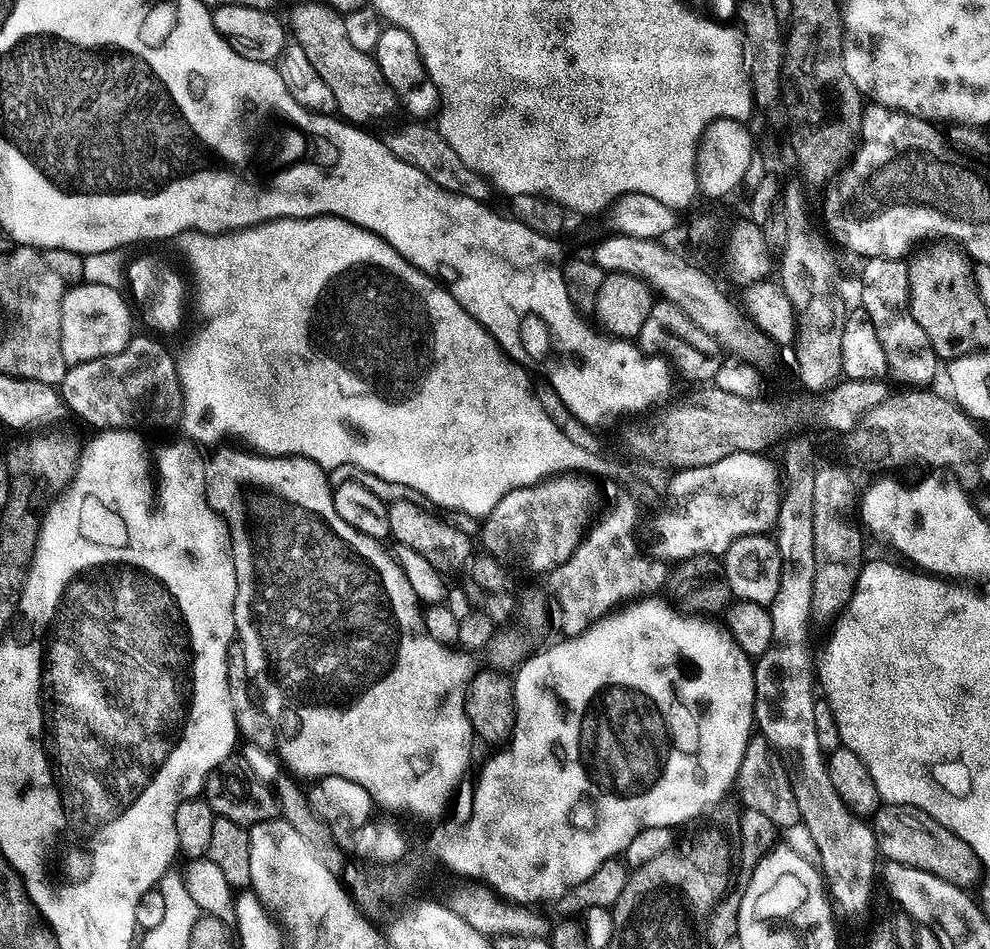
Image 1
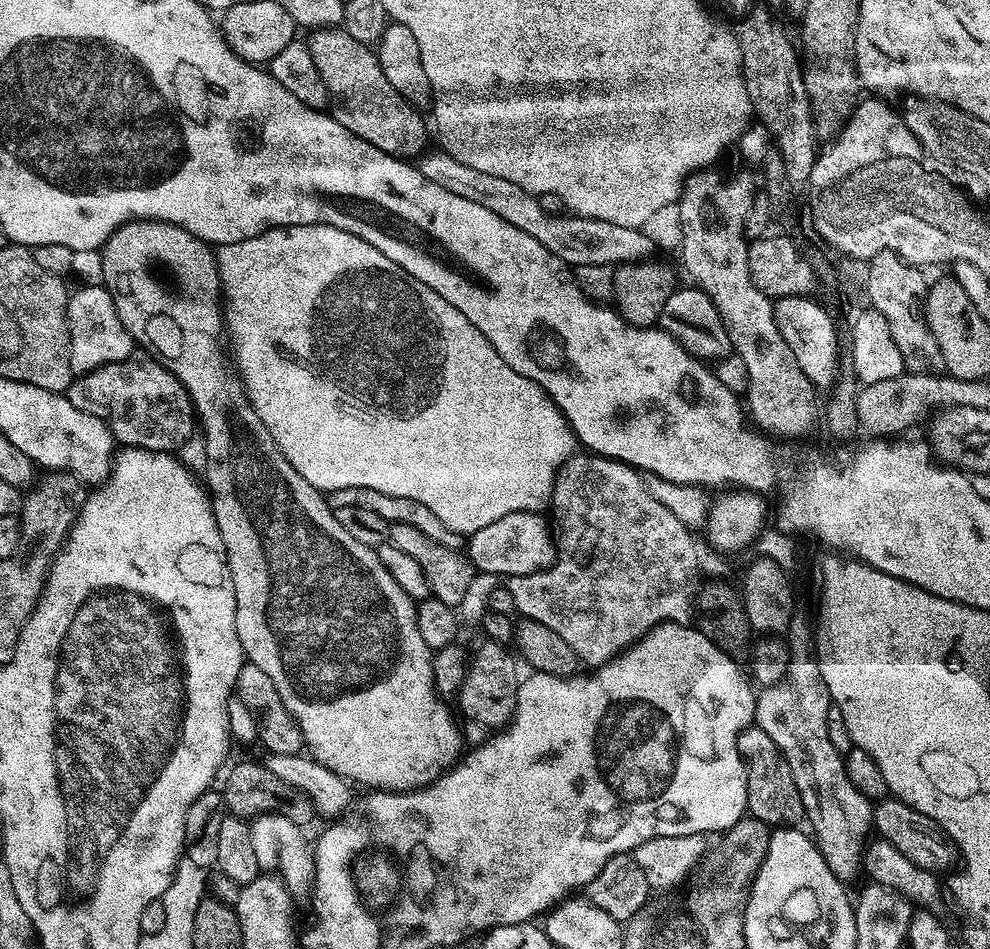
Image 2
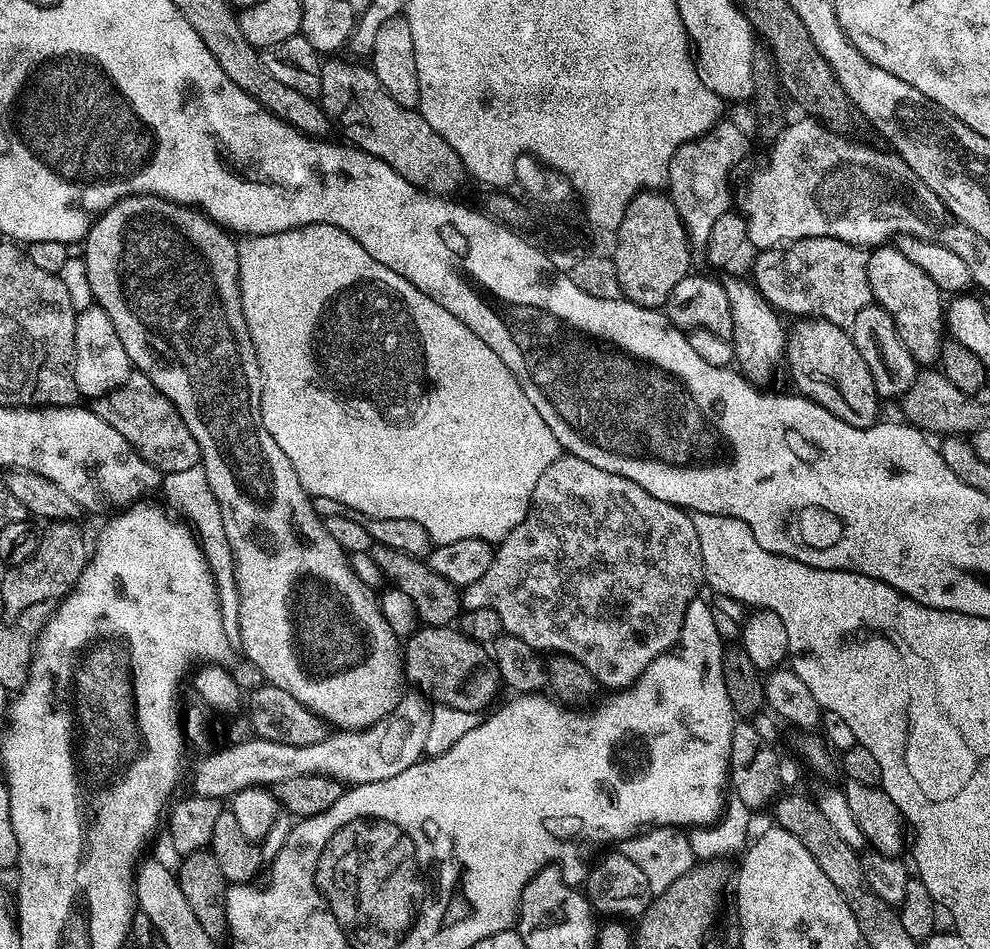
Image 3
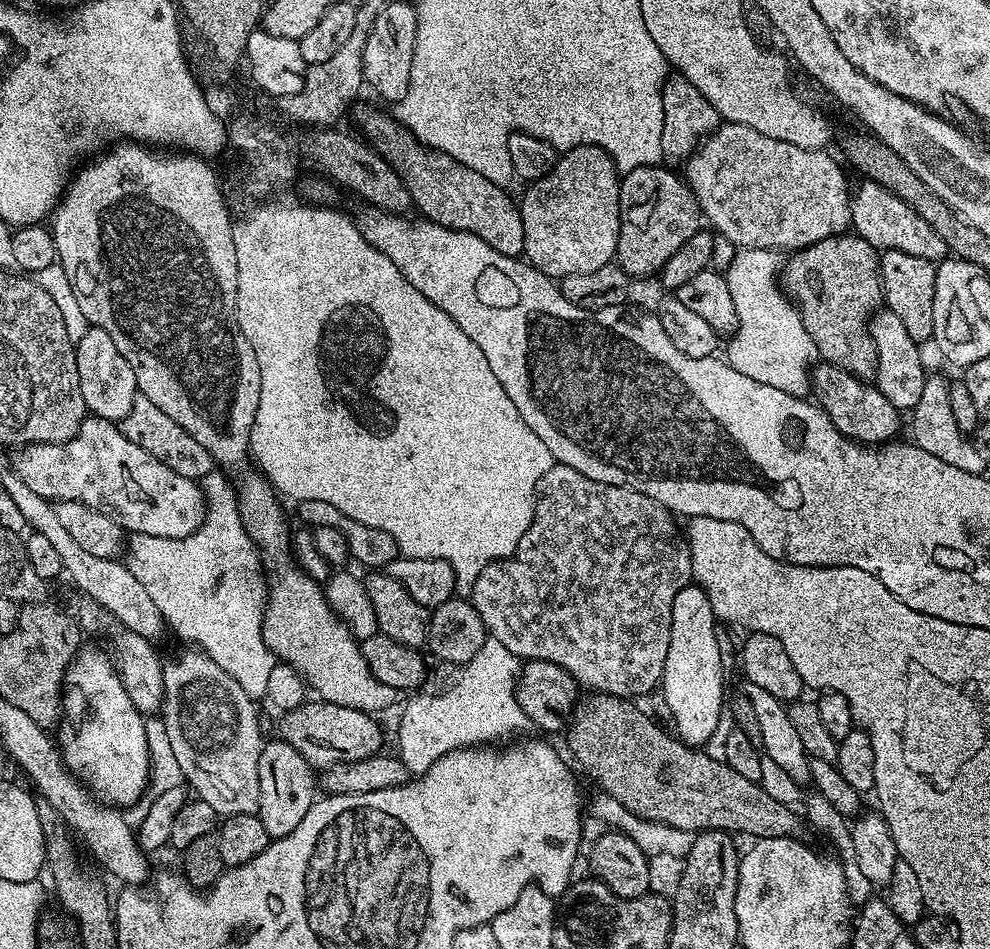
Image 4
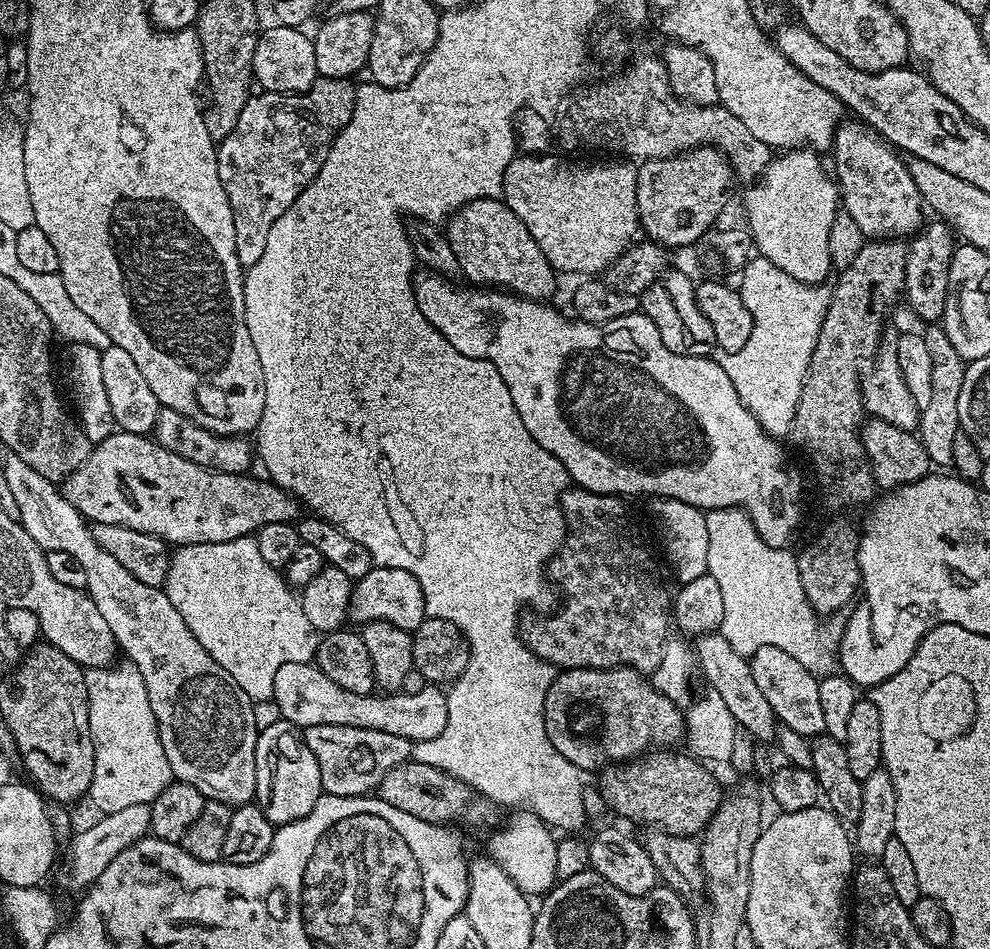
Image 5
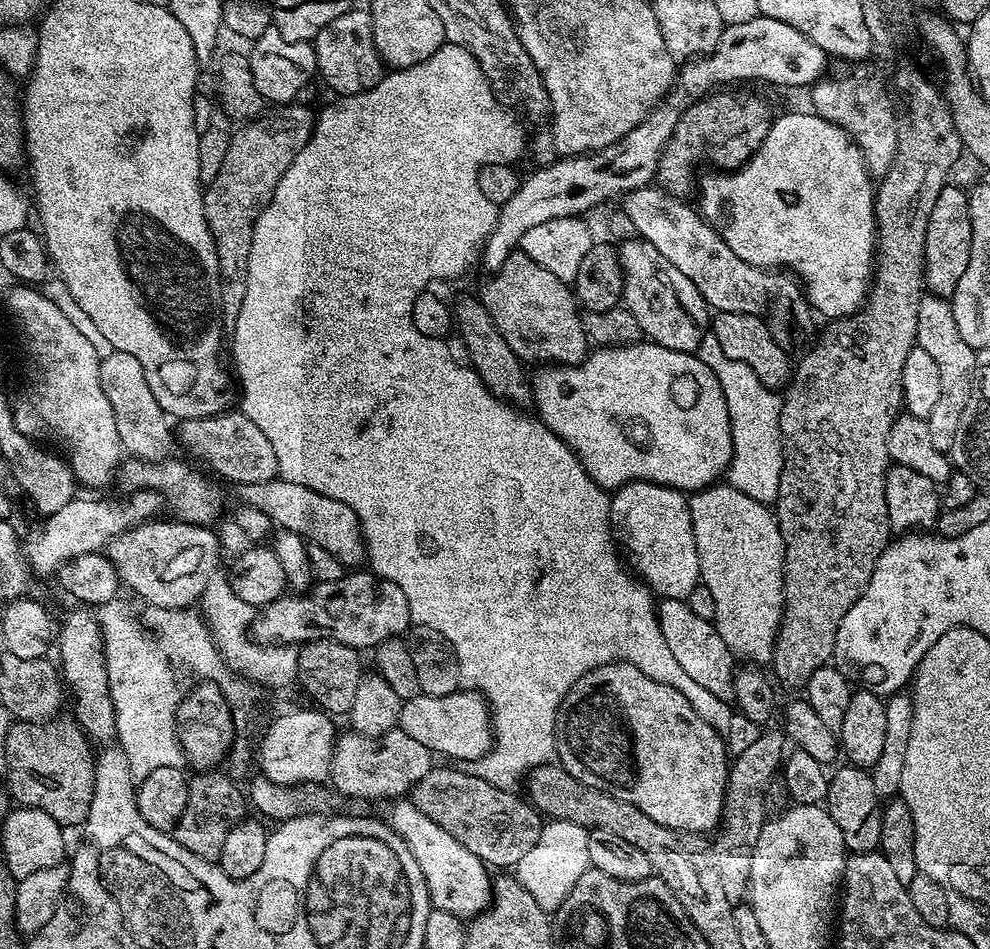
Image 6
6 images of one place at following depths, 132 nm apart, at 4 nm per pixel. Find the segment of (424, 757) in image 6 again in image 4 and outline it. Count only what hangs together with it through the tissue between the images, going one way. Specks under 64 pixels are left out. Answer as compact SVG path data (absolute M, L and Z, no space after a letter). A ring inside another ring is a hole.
M305 702L296 708L291 708L279 718L279 735L302 758L306 758L313 769L323 770L341 760L365 760L367 756L377 755L380 748L380 728L376 725L375 715L363 712L357 708L347 708L337 704L323 702Z

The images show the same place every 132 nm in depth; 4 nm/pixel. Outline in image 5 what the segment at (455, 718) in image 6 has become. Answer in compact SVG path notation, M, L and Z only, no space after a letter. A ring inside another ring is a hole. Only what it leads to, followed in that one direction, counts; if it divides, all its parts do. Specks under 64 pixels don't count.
M286 662L274 674L271 703L280 711L279 719L303 730L310 726L362 726L366 730L386 730L413 742L436 738L446 726L448 697L439 687L425 686L415 694L403 690L395 694L350 694L330 682L312 662Z

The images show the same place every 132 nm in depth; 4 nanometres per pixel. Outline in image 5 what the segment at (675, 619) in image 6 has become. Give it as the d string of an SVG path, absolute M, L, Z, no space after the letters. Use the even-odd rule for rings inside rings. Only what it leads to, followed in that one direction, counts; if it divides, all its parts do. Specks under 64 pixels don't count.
M705 634L695 641L694 660L700 663L700 672L704 675L704 680L708 683L707 687L726 702L730 714L734 714L737 725L748 729L749 735L756 742L772 742L776 739L776 729L778 721L770 702L766 702L762 690L758 690L754 683L754 674L750 670L748 660L726 638L719 634Z

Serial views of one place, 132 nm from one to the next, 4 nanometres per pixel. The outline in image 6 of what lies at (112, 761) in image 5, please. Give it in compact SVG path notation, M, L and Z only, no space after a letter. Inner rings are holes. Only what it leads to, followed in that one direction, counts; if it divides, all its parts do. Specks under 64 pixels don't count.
M112 601L110 603L104 603L97 605L94 615L96 621L100 624L100 632L103 635L104 642L104 661L106 662L106 674L107 674L107 685L109 686L109 692L111 694L111 704L113 706L113 712L115 716L115 728L116 728L116 742L120 745L120 748L127 755L127 761L130 762L130 770L132 772L133 779L141 780L144 779L153 770L158 770L159 767L174 766L175 768L181 768L185 765L184 751L181 748L180 740L177 738L176 730L176 712L177 706L179 706L180 701L184 697L184 689L182 690L180 686L180 680L174 666L172 658L184 658L190 664L191 672L198 676L197 679L207 680L209 683L216 684L219 686L220 691L223 693L224 697L231 707L240 712L250 707L256 700L256 692L258 693L257 687L252 684L251 681L245 679L242 676L237 675L233 672L229 665L222 659L219 650L217 649L216 643L213 641L212 632L209 629L207 620L204 619L203 615L195 608L162 608L150 606L148 610L148 620L150 626L154 631L150 630L148 627L144 626L140 619L128 608L120 605L120 602Z

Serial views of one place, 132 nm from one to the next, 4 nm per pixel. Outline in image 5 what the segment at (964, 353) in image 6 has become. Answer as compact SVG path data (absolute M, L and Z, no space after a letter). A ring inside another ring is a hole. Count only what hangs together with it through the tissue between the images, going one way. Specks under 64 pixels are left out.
M928 326L923 329L922 335L930 353L930 383L932 384L930 402L920 410L918 438L932 459L933 465L951 465L954 458L954 434L960 431L958 418L958 394L962 391L962 378L966 361L960 357L958 350L954 350L950 338L946 336L943 326Z

